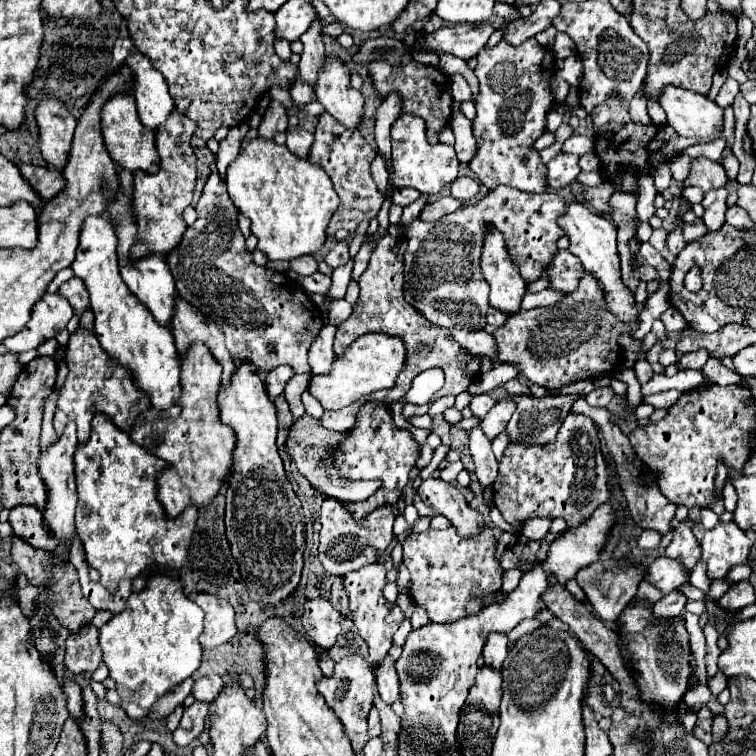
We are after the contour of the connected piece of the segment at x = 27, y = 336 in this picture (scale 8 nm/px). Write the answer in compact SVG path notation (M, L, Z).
M44 294L36 302L32 316L30 316L28 324L24 326L24 330L14 334L12 338L6 338L4 346L10 352L18 352L18 354L38 348L48 338L54 338L58 330L66 328L72 314L74 314L72 306L68 304L68 300L64 296Z

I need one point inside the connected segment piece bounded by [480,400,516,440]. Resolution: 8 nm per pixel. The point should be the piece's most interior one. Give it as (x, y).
(493, 424)

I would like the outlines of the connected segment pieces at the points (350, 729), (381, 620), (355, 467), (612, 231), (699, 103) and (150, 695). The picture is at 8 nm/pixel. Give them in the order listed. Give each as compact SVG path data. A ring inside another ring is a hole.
M348 656L342 658L336 666L332 676L322 678L316 682L318 692L324 696L326 704L334 710L334 714L344 724L344 732L352 742L354 752L360 752L368 742L368 726L366 718L372 708L372 684L374 684L374 668L362 656Z
M380 562L362 566L360 570L356 570L352 574L344 574L342 586L350 600L350 614L352 614L354 628L356 628L358 636L368 644L370 662L376 664L376 662L384 660L384 656L388 654L388 648L392 646L392 636L398 630L400 622L404 620L400 606L394 602L388 602L382 594L382 588L386 586L386 568Z
M366 402L360 408L356 426L352 430L348 430L348 436L342 438L334 446L334 464L338 466L342 478L380 480L382 486L376 490L376 494L372 494L372 498L364 500L362 506L356 504L356 508L362 508L362 510L350 510L352 504L346 504L346 502L342 506L348 508L348 512L354 516L354 520L368 516L368 512L372 512L380 506L386 506L386 504L396 506L396 500L400 498L400 494L408 482L408 474L414 468L418 456L420 456L420 444L412 438L410 430L406 430L406 434L400 434L400 428L396 428L394 420L392 420L390 408L380 402Z
M584 202L568 204L568 214L560 216L558 224L564 228L566 236L570 238L568 250L580 258L586 274L592 274L596 278L596 282L600 284L600 290L604 294L604 302L608 304L610 314L614 314L618 320L622 320L626 324L638 322L638 308L636 308L634 294L624 286L624 282L620 278L620 256L618 256L618 248L616 248L616 226L608 218L594 214L590 210L590 206L586 206Z
M666 86L658 102L668 116L668 124L682 136L708 138L722 132L724 112L704 94Z
M156 574L148 578L146 588L128 598L128 606L124 612L116 614L108 620L100 630L100 646L104 652L104 664L110 670L110 678L116 682L116 692L122 698L122 708L132 720L144 720L152 708L152 704L172 690L176 684L192 676L202 658L202 646L198 642L202 634L202 610L184 594L184 586L178 580L172 580L164 574Z

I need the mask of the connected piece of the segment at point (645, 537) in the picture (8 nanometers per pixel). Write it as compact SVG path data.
M642 532L640 534L640 548L656 548L660 541L661 536L656 532Z

